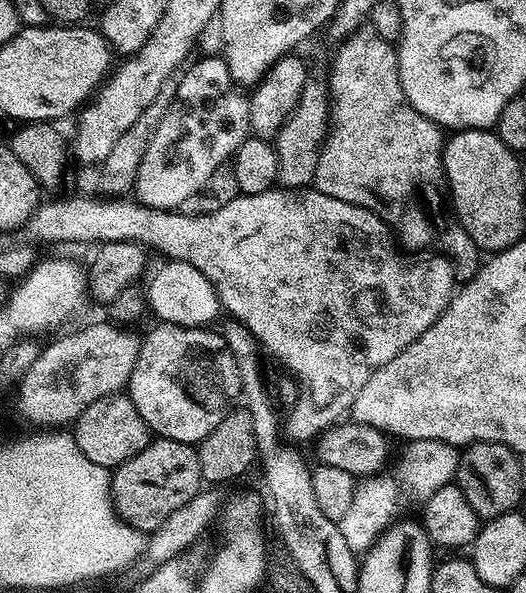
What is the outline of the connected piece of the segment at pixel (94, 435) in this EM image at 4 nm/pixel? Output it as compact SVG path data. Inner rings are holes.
M115 392L105 398L97 398L93 406L89 406L73 425L73 435L77 446L81 446L81 454L89 458L89 462L97 462L97 466L114 470L120 464L129 462L145 446L151 443L153 433L151 427L137 414L137 406L133 406L130 395Z

